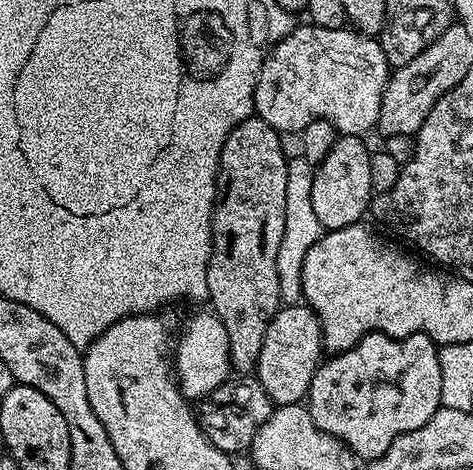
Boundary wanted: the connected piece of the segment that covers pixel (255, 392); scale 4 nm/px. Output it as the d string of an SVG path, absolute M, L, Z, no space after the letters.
M256 378L243 380L246 380L243 384L222 384L212 398L199 400L196 404L196 415L202 433L208 438L208 442L212 442L212 446L216 446L216 450L227 454L245 453L256 438L260 426L268 422L276 407Z

